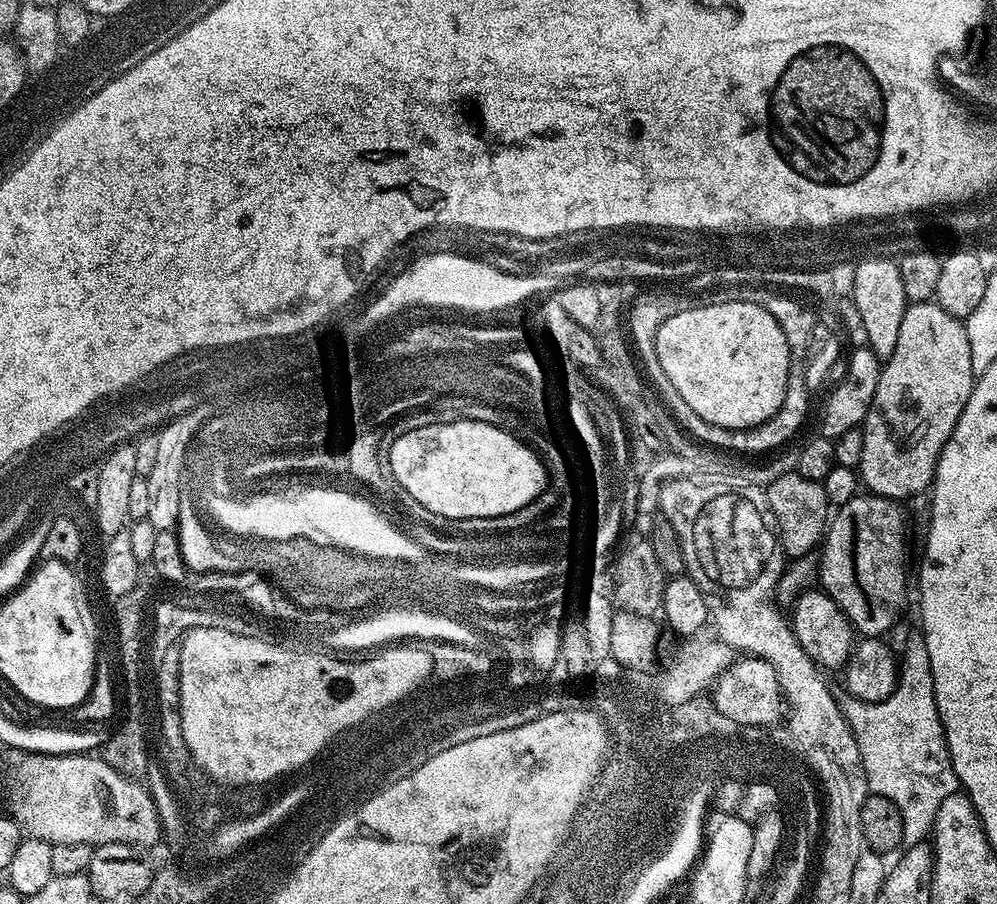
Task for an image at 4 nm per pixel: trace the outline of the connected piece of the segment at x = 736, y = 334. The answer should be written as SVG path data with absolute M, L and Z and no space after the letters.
M728 301L722 305L714 305L711 302L704 302L704 305L693 306L682 313L674 314L673 317L662 322L661 328L657 331L656 353L661 360L662 368L670 378L670 382L677 388L678 393L686 400L687 405L704 418L705 422L713 424L716 428L755 428L758 424L764 424L779 410L784 401L784 395L788 389L788 367L790 366L790 350L786 342L786 334L782 334L782 326L771 314L764 309L763 303Z

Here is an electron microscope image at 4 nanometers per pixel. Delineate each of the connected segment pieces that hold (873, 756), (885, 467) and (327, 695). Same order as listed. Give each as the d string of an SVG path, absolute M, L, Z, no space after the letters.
M916 638L907 644L904 656L902 652L902 665L896 688L882 702L866 703L846 696L841 699L840 705L858 742L860 760L867 776L869 791L873 795L890 798L902 812L905 847L923 843L931 833L938 807L960 788L957 775L954 774L953 763L950 762L944 727L934 698L933 671L930 670L930 658L926 653L924 642Z
M935 302L927 304L909 304L904 310L902 326L898 329L898 346L894 346L894 354L890 354L883 361L880 377L878 378L878 390L874 390L874 398L870 402L870 410L866 414L862 431L864 441L862 442L862 462L858 469L858 475L862 481L863 487L871 495L885 496L888 500L904 502L907 496L916 496L919 492L927 493L931 489L936 478L936 467L940 461L942 450L966 406L974 387L974 373L972 363L970 362L970 338L966 338L966 330L962 323L961 317L952 316L945 308L941 308Z
M192 628L185 632L179 641L180 649L180 682L181 682L181 726L185 736L186 744L192 752L192 757L202 765L209 776L216 780L222 778L234 778L240 782L249 782L268 777L276 772L287 770L292 764L300 764L328 740L328 731L335 724L352 724L352 720L360 720L360 716L365 716L371 708L381 708L386 706L386 702L398 702L401 694L406 694L410 685L417 684L418 678L426 675L426 656L429 649L424 646L417 646L408 642L403 646L381 647L375 654L369 655L369 660L354 660L358 658L337 658L330 656L323 661L311 659L311 655L292 653L279 643L271 644L268 640L255 640L252 636L243 636L243 631L231 632L230 630Z

